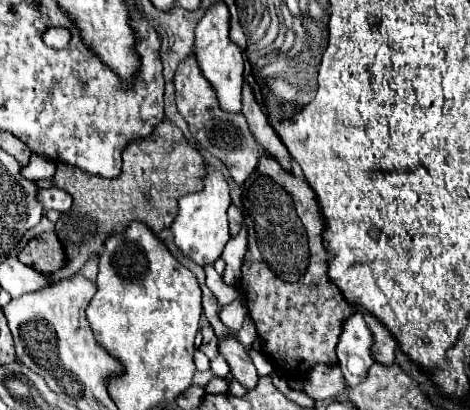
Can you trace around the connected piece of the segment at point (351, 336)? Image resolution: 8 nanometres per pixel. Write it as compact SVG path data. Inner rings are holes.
M355 313L345 321L337 345L339 367L349 387L359 385L365 379L367 369L373 365L371 345L373 345L373 333L369 331L363 315Z

